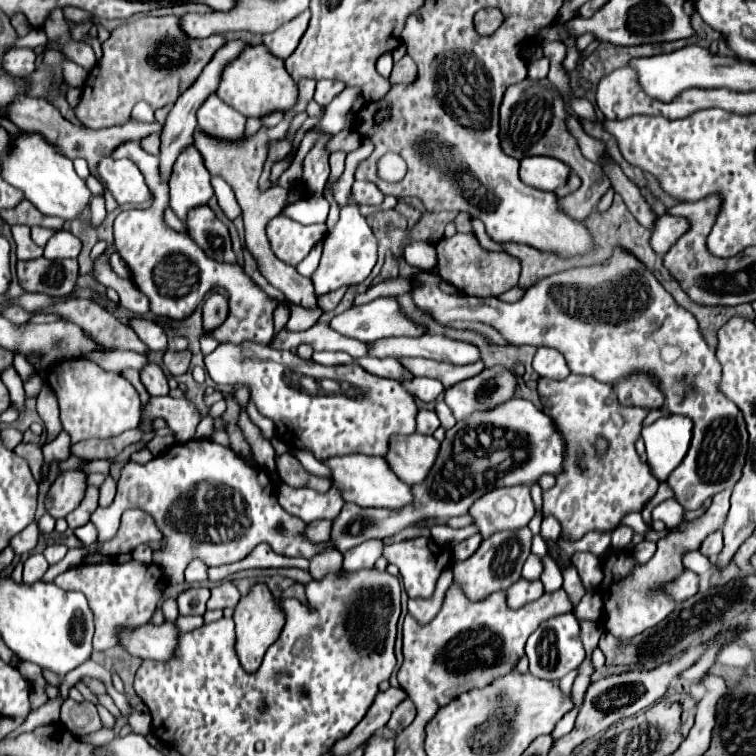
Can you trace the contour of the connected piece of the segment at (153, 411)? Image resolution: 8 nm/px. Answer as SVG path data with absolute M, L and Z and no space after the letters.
M151 397L151 401L143 407L143 425L141 431L151 431L151 419L161 417L169 423L169 429L175 433L179 441L191 441L195 437L195 427L201 421L195 405L183 397Z

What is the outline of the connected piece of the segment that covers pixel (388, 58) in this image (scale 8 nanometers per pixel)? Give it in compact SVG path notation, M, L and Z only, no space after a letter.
M385 53L377 59L377 71L383 75L383 77L389 77L393 67L392 53Z

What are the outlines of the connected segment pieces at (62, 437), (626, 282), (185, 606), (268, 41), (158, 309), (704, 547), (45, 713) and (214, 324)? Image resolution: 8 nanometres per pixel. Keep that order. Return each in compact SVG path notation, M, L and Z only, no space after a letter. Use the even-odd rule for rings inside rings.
M65 431L59 433L59 437L51 443L45 443L43 445L43 457L45 457L45 463L41 467L41 481L47 479L47 473L49 473L49 465L51 461L65 461L69 459L71 455L71 441L69 441L69 435Z
M615 247L615 255L611 255L609 261L597 263L593 267L575 267L567 269L555 275L549 275L535 285L531 285L523 297L515 303L503 303L495 297L459 297L459 295L447 295L439 291L437 281L439 277L431 273L417 275L423 285L413 289L413 301L419 309L429 311L439 323L453 323L453 321L465 321L465 323L487 323L495 327L509 343L513 345L547 345L555 347L563 353L569 369L579 375L591 375L603 383L617 383L623 375L635 373L635 371L651 371L661 381L661 389L665 391L667 407L671 413L683 413L689 419L693 419L693 441L691 447L683 459L683 463L669 475L667 483L673 489L675 501L683 505L685 511L695 511L703 505L707 497L717 495L723 489L731 489L739 477L745 463L747 453L747 429L743 413L735 403L731 403L721 391L719 391L719 377L721 367L715 357L715 351L707 347L703 341L703 335L699 333L699 325L695 317L679 307L675 299L661 287L659 279L651 275L643 263L633 259L629 251L619 251ZM673 347L673 355L681 355L675 361L665 361L663 349Z
M189 587L177 597L179 613L181 615L203 615L207 599L209 599L207 587Z
M309 9L303 11L303 15L297 15L295 19L283 23L283 27L275 29L273 33L263 35L263 43L269 47L273 55L279 55L281 59L287 59L299 45L307 25L309 25Z
M123 143L111 153L113 159L131 159L143 171L147 185L153 193L153 204L149 209L129 209L115 219L115 247L121 259L127 263L133 285L147 295L151 301L151 313L181 321L187 313L193 313L197 303L203 301L205 293L213 287L223 287L231 299L231 315L241 315L241 323L225 323L225 335L219 343L243 343L243 339L267 345L273 337L273 311L277 299L269 297L237 263L219 263L209 259L201 247L185 233L177 233L163 221L163 209L169 206L169 187L161 181L159 159L141 149L139 143Z
M713 531L701 543L701 553L707 555L707 557L715 557L717 553L721 553L721 549L723 549L723 535L721 535L721 531Z
M47 701L47 703L45 703L43 707L39 707L37 711L31 711L29 717L25 719L25 723L23 723L17 731L13 731L9 737L15 737L15 735L19 735L19 733L23 733L23 731L33 731L35 727L45 725L45 723L55 723L55 721L59 721L59 707L61 707L61 701Z
M213 293L209 297L209 301L205 301L205 305L203 305L203 327L205 327L205 331L217 329L227 319L227 313L229 313L227 297L221 293Z

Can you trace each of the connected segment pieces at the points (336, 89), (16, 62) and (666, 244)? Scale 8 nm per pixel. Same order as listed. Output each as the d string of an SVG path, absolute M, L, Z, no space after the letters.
M323 79L323 81L319 81L319 83L317 83L317 89L315 89L313 99L315 99L321 107L325 107L325 105L329 105L329 103L331 103L331 99L333 99L333 97L337 97L343 89L345 89L345 85L343 85L343 83Z
M12 48L3 57L2 68L8 73L23 77L35 70L36 55L29 48Z
M665 213L655 221L655 227L651 233L651 247L655 249L655 253L665 255L675 245L675 239L679 239L679 235L687 231L689 231L687 219Z

